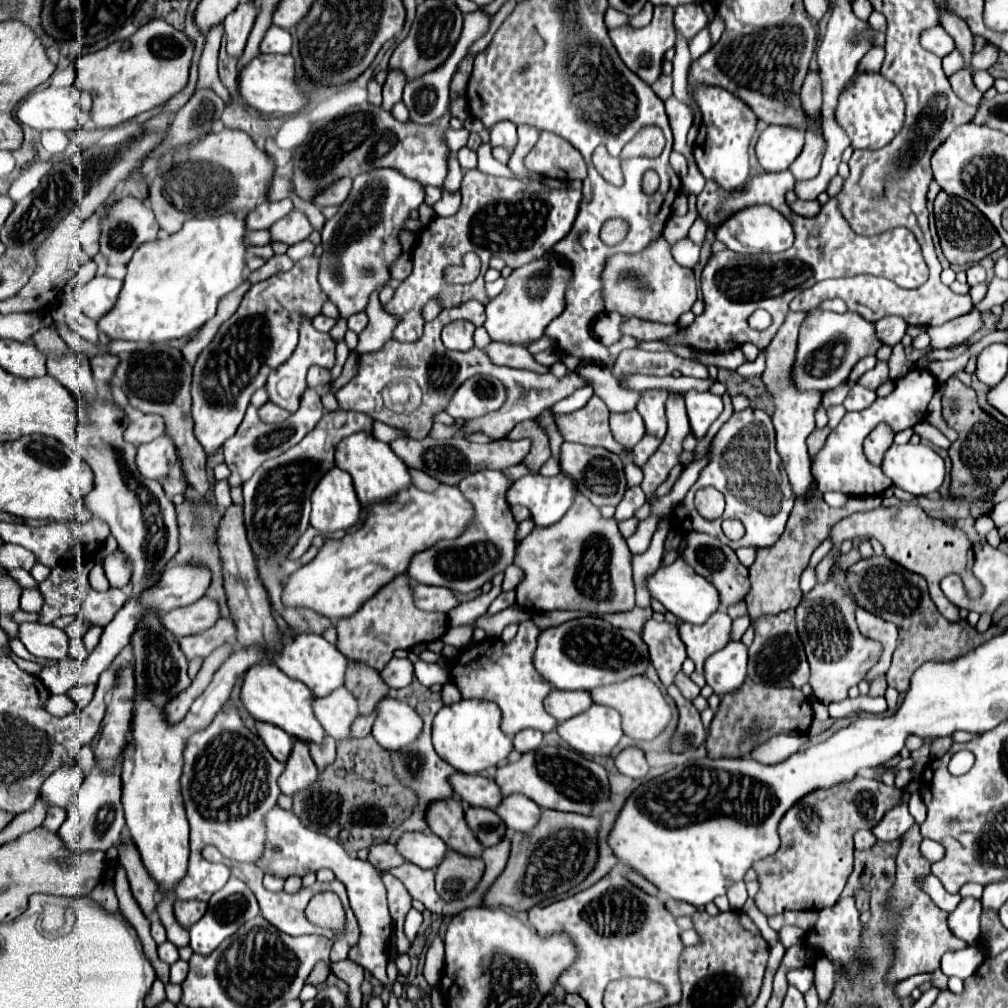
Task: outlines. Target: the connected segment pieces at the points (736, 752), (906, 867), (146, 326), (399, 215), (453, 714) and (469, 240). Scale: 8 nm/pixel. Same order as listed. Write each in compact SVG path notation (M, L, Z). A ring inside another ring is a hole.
M750 678L734 694L724 694L718 712L714 714L706 748L712 760L716 758L746 758L750 752L770 740L776 734L806 734L812 724L812 706L802 694L794 688L770 688L758 686Z
M912 826L902 840L898 858L896 858L896 882L888 890L888 900L886 900L886 916L884 920L888 922L888 932L884 936L888 938L888 946L894 954L894 962L890 966L888 976L884 978L886 984L896 984L900 980L906 980L914 974L922 972L934 972L940 966L942 954L950 950L962 950L968 944L950 934L950 928L946 924L946 912L940 910L930 896L920 888L920 880L932 874L932 862L926 860L920 854L920 842L922 834L918 826Z
M246 212L186 220L178 234L140 246L128 264L116 306L98 322L110 338L134 342L168 342L190 336L216 314L220 298L244 282Z
M384 168L384 170L372 170L370 174L360 174L354 178L354 188L346 202L340 206L338 214L330 220L326 220L326 226L322 230L322 246L324 252L320 256L320 286L328 294L328 298L338 306L340 314L344 318L362 312L368 304L368 296L372 290L382 288L390 280L390 264L400 254L400 244L396 240L398 230L402 228L402 222L408 218L410 210L416 210L424 202L424 188L422 184L414 180L406 180L406 176L398 174L396 170Z
M462 700L450 706L442 706L442 710L434 716L434 726L432 726L434 750L442 760L446 760L458 772L478 774L490 766L504 764L512 748L524 754L536 750L542 744L542 732L522 730L514 736L514 746L512 746L512 738L508 738L500 730L500 720L502 712L494 702L488 700Z
M468 170L464 174L464 180L462 180L462 204L460 204L460 210L450 216L450 218L434 218L426 228L424 232L420 232L418 236L418 242L414 246L414 252L412 252L412 272L410 276L396 288L392 300L384 306L390 314L396 314L402 318L402 322L396 326L394 330L394 338L402 340L402 342L414 342L422 336L422 308L424 304L438 296L444 304L444 308L452 308L452 306L458 306L462 302L468 302L468 300L482 300L484 304L488 302L486 298L486 292L484 292L484 274L488 270L488 260L492 256L498 256L502 258L506 264L510 264L510 268L518 268L546 252L552 250L552 246L556 242L560 242L568 232L570 232L570 226L574 224L576 216L578 216L578 210L580 210L580 202L582 202L582 190L574 190L574 188L548 188L540 182L520 182L516 178L496 178L496 176L488 176L488 174L482 174L478 170ZM466 252L476 252L482 260L482 272L480 276L472 282L472 284L464 284L464 286L458 286L458 284L444 284L442 280L442 270L444 266L452 264L452 262L460 262L460 258L466 254Z

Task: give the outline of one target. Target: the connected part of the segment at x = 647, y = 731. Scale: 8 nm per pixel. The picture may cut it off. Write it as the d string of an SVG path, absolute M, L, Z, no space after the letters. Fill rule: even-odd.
M646 676L644 678L630 678L626 682L620 682L618 686L602 686L598 690L592 690L590 694L592 694L596 704L608 706L608 708L614 708L614 710L620 712L622 730L624 730L626 736L630 736L634 740L654 740L654 738L658 738L672 720L670 704L662 696L660 688L652 680L648 680Z

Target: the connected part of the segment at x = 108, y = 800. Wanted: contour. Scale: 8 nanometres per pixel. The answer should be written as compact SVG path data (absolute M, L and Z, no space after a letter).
M132 722L130 728L126 732L126 740L124 740L124 748L122 752L116 756L114 766L106 768L102 766L102 760L94 758L94 766L88 772L88 776L84 776L80 788L76 790L76 794L72 796L72 802L68 804L68 818L66 822L60 826L58 836L66 842L66 846L72 852L86 852L86 850L102 850L106 852L110 846L114 846L122 832L124 832L124 812L122 812L122 762L124 762L124 752L126 748L132 744Z

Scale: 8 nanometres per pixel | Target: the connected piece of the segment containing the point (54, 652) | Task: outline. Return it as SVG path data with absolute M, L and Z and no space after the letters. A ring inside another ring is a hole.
M22 622L18 630L20 630L20 640L30 654L52 660L60 660L68 656L68 636L64 630L52 624L48 626L48 624L32 624L32 622Z

